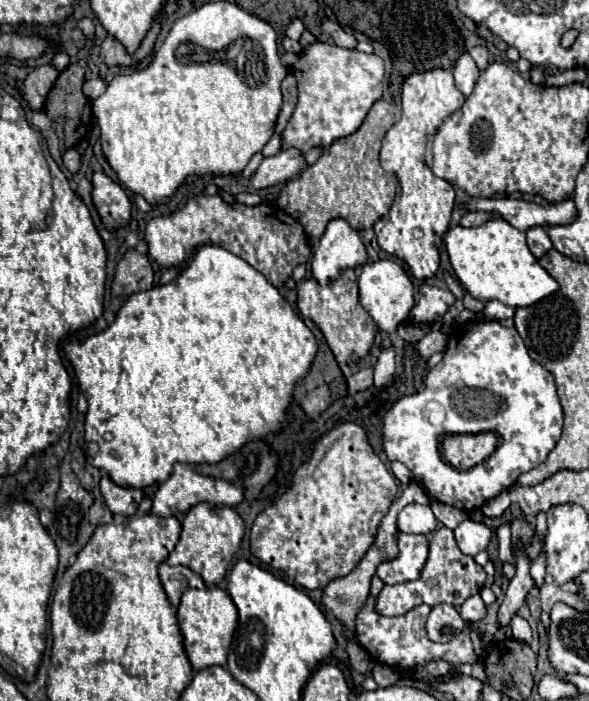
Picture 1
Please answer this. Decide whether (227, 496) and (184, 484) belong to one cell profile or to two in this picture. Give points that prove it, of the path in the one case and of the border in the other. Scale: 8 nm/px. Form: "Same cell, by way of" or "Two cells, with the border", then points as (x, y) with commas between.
Same cell, by way of (205, 494), (194, 487)

